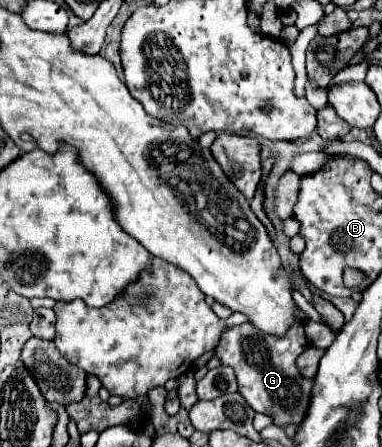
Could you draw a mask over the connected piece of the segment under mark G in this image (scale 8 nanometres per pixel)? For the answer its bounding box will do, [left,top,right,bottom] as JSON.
[216,323,314,427]

